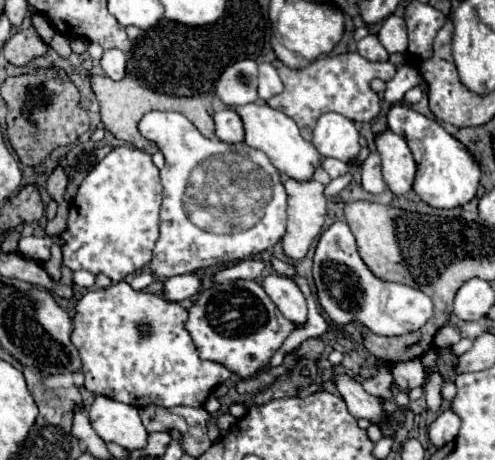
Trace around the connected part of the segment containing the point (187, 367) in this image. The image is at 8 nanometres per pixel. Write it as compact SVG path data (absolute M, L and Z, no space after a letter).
M118 282L118 284L112 284L108 288L102 288L102 290L92 290L88 294L84 294L78 304L76 304L76 316L74 316L74 330L72 330L72 344L76 346L78 354L80 354L80 360L82 360L82 372L84 372L84 388L92 394L102 394L102 396L108 396L112 400L118 400L118 402L124 402L124 404L130 404L130 406L136 406L136 408L144 408L148 404L156 404L156 406L164 406L164 408L172 408L172 406L194 406L194 408L200 408L204 406L208 394L222 382L226 382L232 372L224 366L220 366L218 362L210 362L210 360L202 360L196 352L196 346L186 330L186 318L188 318L188 310L180 304L180 302L170 302L158 294L148 294L148 292L136 292L128 282Z

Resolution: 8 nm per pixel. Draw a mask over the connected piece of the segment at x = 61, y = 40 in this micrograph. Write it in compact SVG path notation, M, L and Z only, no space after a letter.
M60 32L54 34L50 46L52 46L60 56L64 56L64 58L70 54L70 42L68 42L68 38L66 38L64 34L60 34Z

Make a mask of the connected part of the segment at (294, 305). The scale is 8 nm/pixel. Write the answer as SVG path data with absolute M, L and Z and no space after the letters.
M270 274L264 278L264 290L276 308L284 314L284 318L294 322L298 328L306 326L306 298L294 280L280 274Z

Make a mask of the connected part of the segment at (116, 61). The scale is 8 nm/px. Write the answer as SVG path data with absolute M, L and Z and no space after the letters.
M106 50L100 64L104 74L112 80L122 80L126 74L126 54L122 50Z

